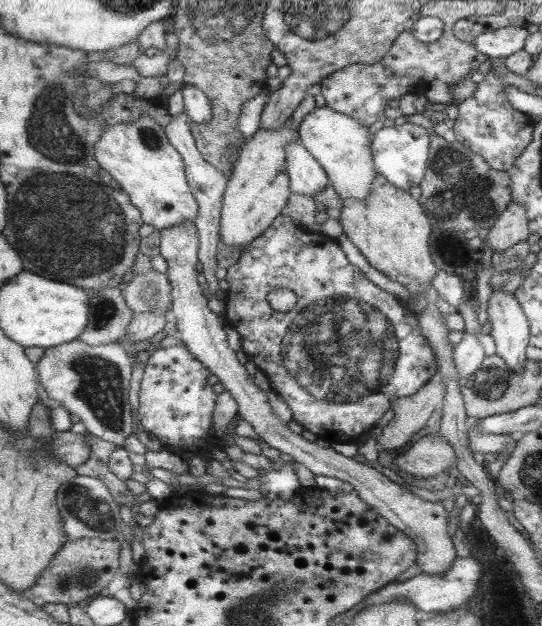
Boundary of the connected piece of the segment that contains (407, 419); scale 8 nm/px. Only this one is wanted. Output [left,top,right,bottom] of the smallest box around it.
[376,372,444,452]

